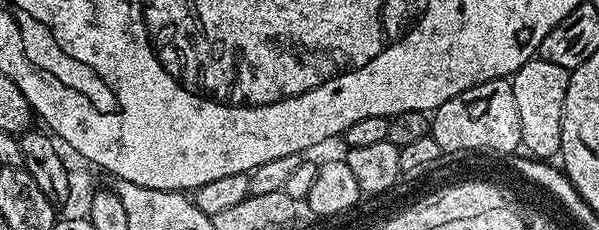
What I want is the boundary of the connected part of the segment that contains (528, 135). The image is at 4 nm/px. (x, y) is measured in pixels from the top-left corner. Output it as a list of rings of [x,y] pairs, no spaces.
[[[541,59],[525,61],[512,75],[510,86],[516,95],[516,112],[520,114],[521,148],[529,156],[554,159],[562,151],[562,116],[564,95],[568,95],[571,70]]]

